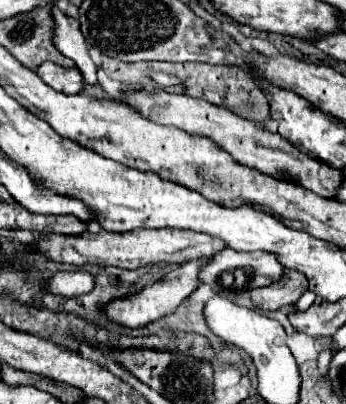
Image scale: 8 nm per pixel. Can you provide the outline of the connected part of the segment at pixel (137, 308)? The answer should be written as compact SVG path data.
M192 260L192 262L186 262L182 266L178 266L174 272L168 272L164 280L158 280L150 286L146 286L142 292L134 294L134 296L126 296L126 298L120 298L120 300L114 300L106 306L106 316L122 326L128 326L128 328L142 328L170 312L174 312L178 308L180 302L184 302L196 288L198 284L198 272L200 272L200 260Z

